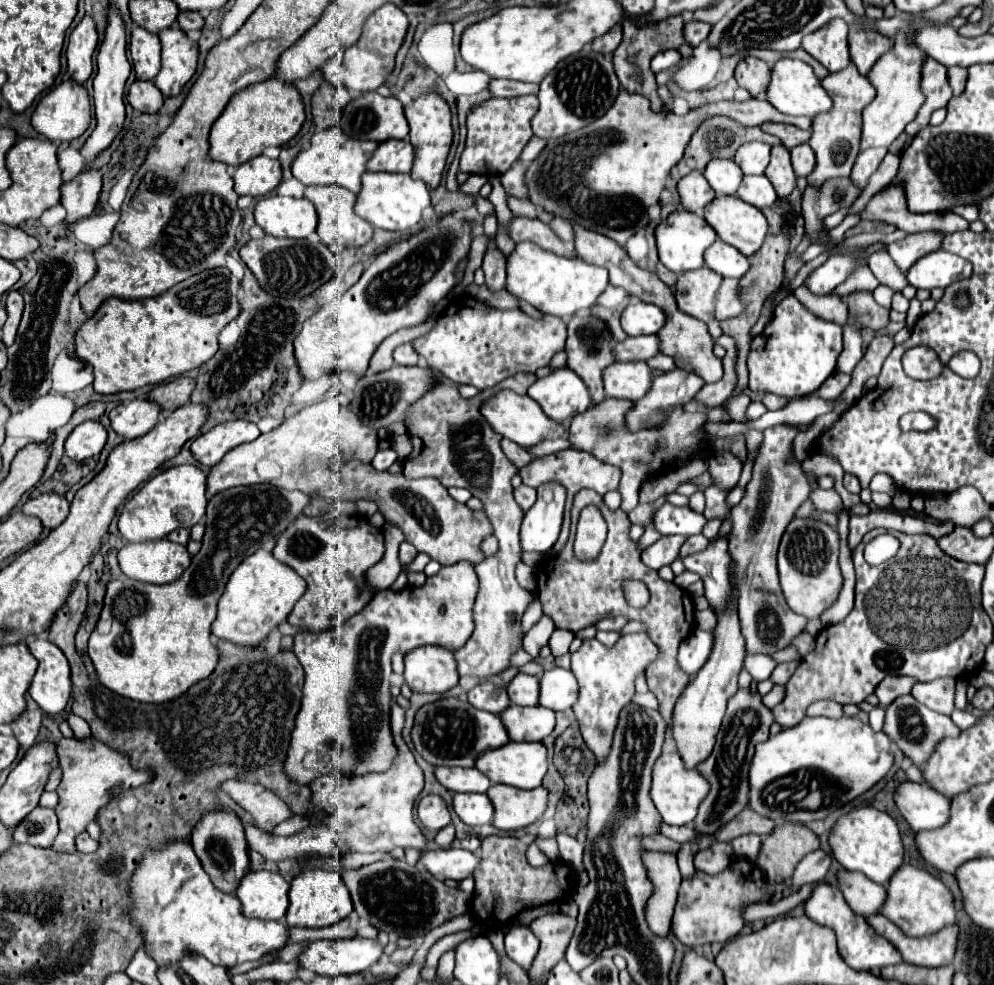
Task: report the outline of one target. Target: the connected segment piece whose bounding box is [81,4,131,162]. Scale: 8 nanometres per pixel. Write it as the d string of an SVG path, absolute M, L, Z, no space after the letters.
M109 4L109 12L107 12L107 28L105 28L105 36L103 42L99 46L97 52L97 66L99 72L93 80L93 100L95 100L95 118L97 118L97 128L93 130L93 134L89 136L89 140L85 142L85 146L81 148L81 154L85 156L85 160L93 160L101 150L105 150L113 138L119 134L119 130L123 128L125 122L125 106L123 106L123 90L125 90L125 82L129 78L131 72L131 64L125 56L127 50L127 40L125 40L125 24L123 18L119 14L119 10Z

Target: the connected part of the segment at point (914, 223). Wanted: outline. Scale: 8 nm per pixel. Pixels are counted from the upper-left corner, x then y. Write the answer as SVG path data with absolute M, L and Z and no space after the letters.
M889 186L889 188L877 192L869 200L865 210L861 212L861 220L893 224L895 228L905 230L909 234L925 232L925 230L937 230L937 232L951 234L951 232L969 228L969 222L953 212L911 214L905 208L905 192L899 186Z

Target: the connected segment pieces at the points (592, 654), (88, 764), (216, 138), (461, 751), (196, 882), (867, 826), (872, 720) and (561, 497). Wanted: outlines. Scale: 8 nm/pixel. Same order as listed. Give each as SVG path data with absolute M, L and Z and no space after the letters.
M625 634L613 648L605 648L599 640L585 640L583 646L571 654L571 672L579 682L579 698L573 704L573 712L597 764L603 764L611 752L619 714L633 700L637 676L643 674L657 656L659 648L647 634Z
M61 738L57 744L57 756L59 766L63 770L61 784L57 786L59 804L55 808L59 816L59 834L53 842L53 850L57 852L75 852L75 836L85 832L87 824L95 820L97 812L119 792L137 788L143 782L149 782L153 774L149 770L137 772L129 768L129 760L125 756L117 756L111 748L105 748L105 744L97 744L93 738L87 740L75 740L75 738Z
M271 78L267 82L259 82L239 90L233 100L225 106L223 114L211 128L209 144L211 158L225 162L229 166L239 166L249 158L259 156L267 146L283 146L287 144L303 126L305 106L295 84L283 82L279 78Z
M441 698L417 710L411 728L411 740L421 758L433 766L469 768L475 766L477 758L487 750L507 744L509 736L497 714L477 710L459 698Z
M173 840L163 848L157 848L157 852L143 852L129 880L129 904L125 908L125 914L129 916L131 926L139 928L145 950L157 962L159 968L167 968L181 962L185 954L199 954L205 956L211 964L233 968L247 960L259 960L263 954L279 950L287 944L287 930L283 924L247 920L245 916L241 916L241 904L237 904L235 896L225 894L213 886L191 844L183 840Z
M871 806L843 814L829 832L833 858L847 870L859 870L877 884L887 884L895 870L903 864L903 844L895 820Z
M875 708L871 714L869 714L869 724L875 732L881 732L883 730L883 722L885 722L885 710L881 708Z
M559 482L537 488L537 502L525 512L521 524L521 546L529 552L547 552L559 538L567 492Z

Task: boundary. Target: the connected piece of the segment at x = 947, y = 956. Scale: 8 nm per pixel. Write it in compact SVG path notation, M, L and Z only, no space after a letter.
M881 914L867 916L867 924L873 926L873 930L889 940L903 956L907 964L915 966L949 966L955 956L955 944L957 944L957 926L949 924L941 928L935 934L921 936L921 938L911 938L901 932L891 920L887 920Z

